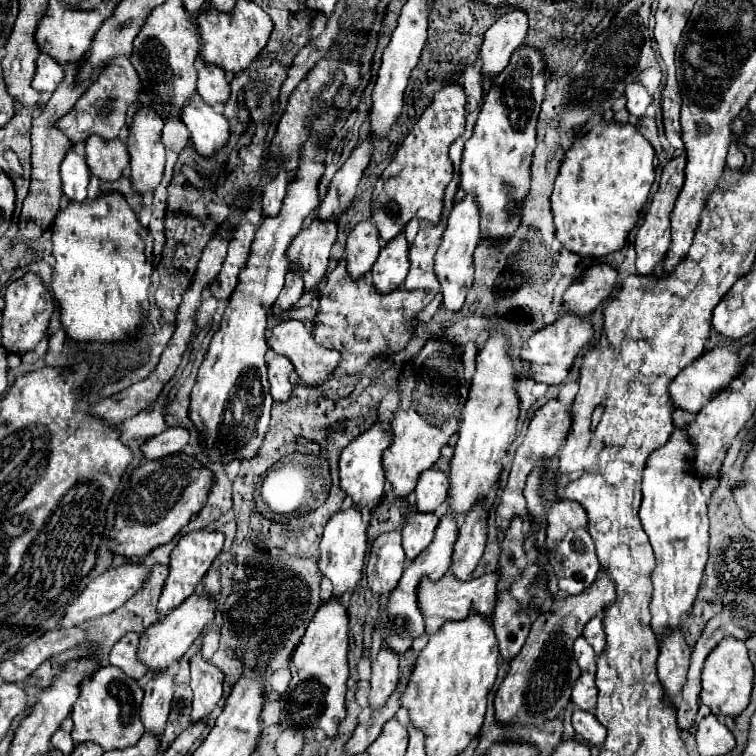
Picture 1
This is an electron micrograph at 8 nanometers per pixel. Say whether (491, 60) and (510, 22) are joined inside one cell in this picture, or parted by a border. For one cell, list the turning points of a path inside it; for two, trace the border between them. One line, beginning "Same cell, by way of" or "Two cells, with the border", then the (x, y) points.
Same cell, by way of (499, 40)

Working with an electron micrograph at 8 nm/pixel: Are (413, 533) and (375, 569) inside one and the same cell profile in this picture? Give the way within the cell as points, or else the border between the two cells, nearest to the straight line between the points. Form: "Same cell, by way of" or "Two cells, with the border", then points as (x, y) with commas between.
Two cells, with the border (402, 526), (402, 546), (404, 549), (405, 557), (407, 558), (408, 562)

